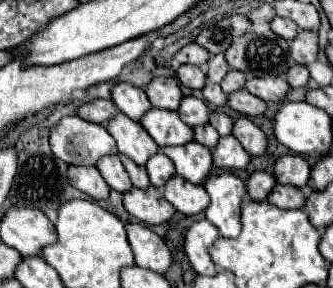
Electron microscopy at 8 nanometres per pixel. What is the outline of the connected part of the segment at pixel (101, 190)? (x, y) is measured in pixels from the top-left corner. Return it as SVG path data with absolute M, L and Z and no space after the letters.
M69 166L69 182L71 186L89 194L95 200L109 198L109 186L97 166Z

